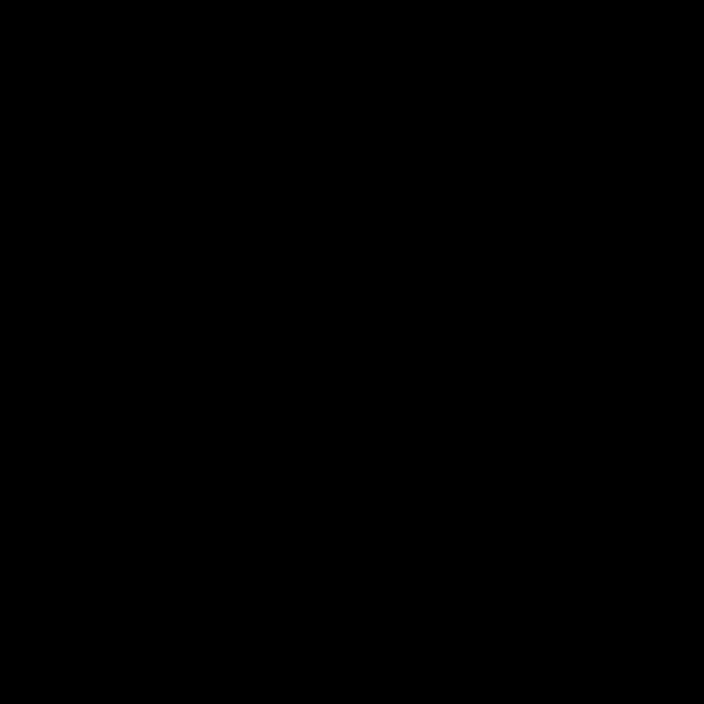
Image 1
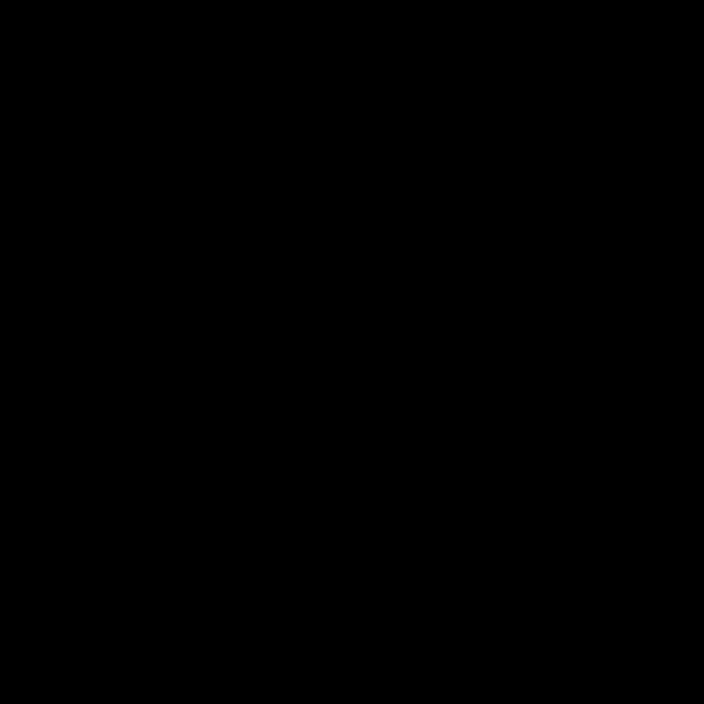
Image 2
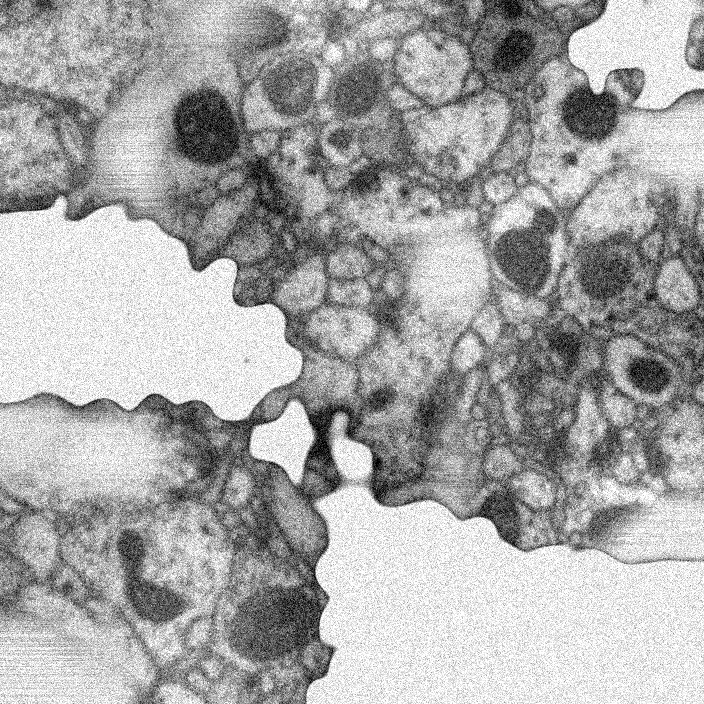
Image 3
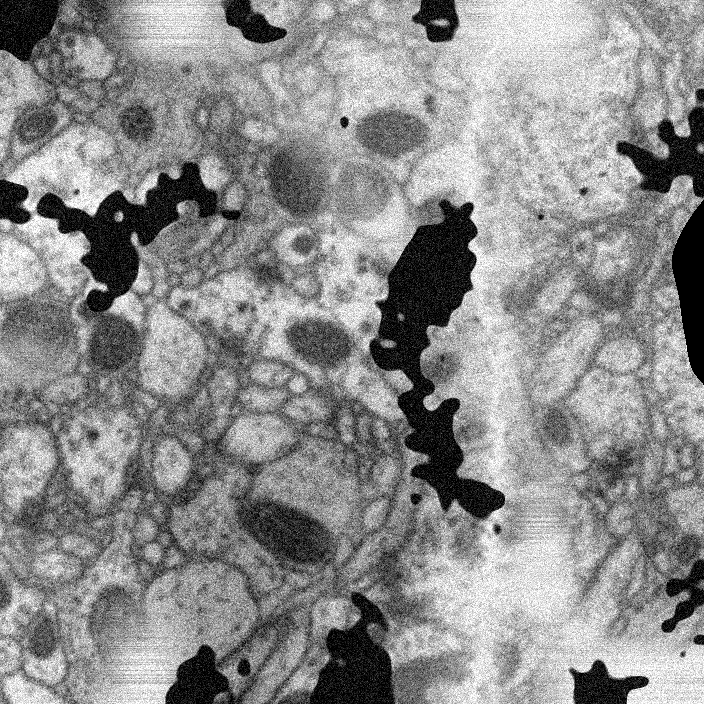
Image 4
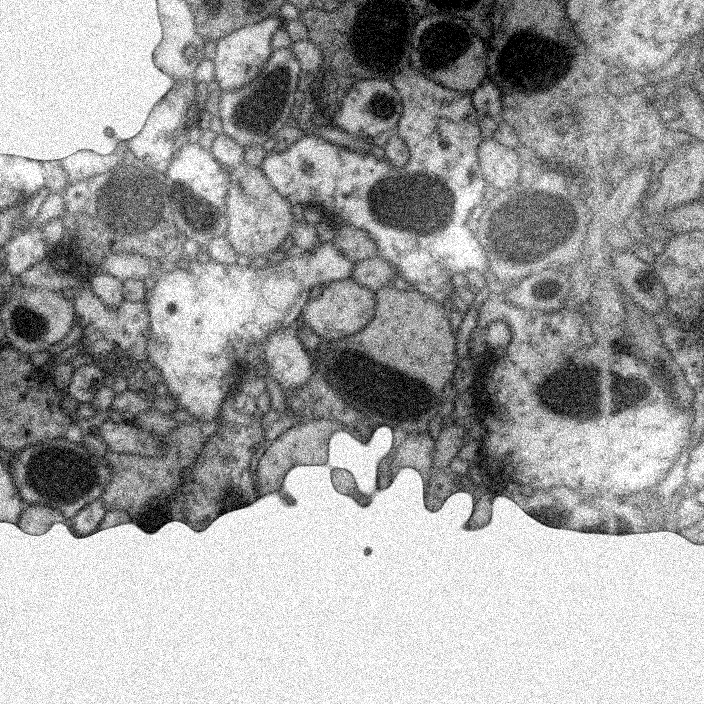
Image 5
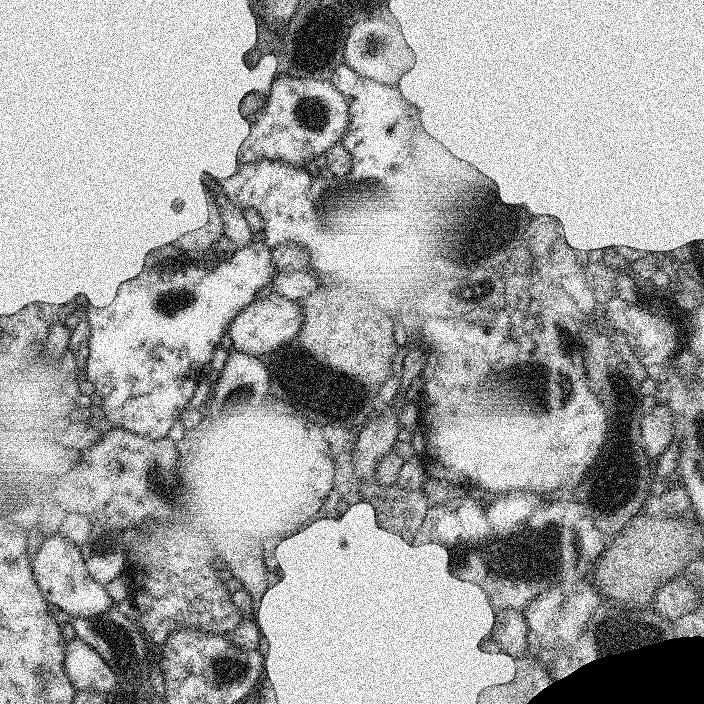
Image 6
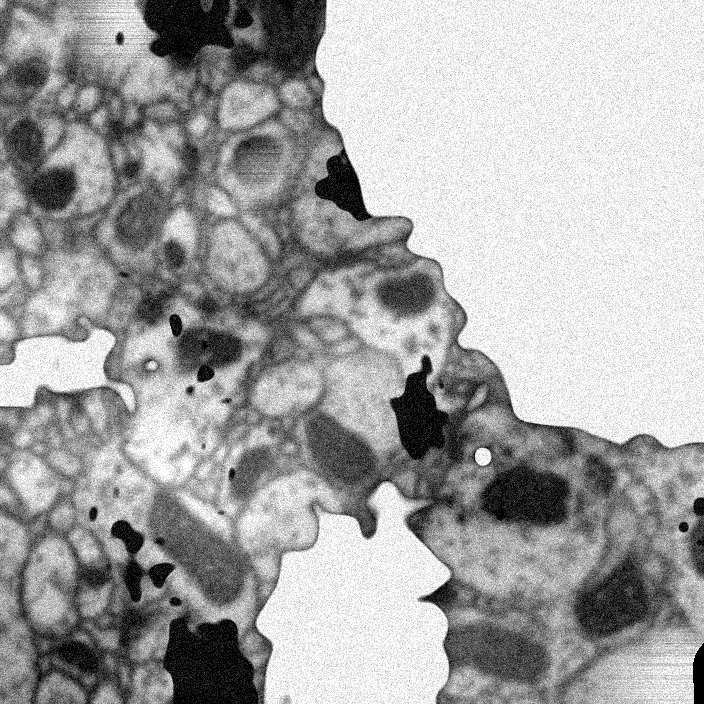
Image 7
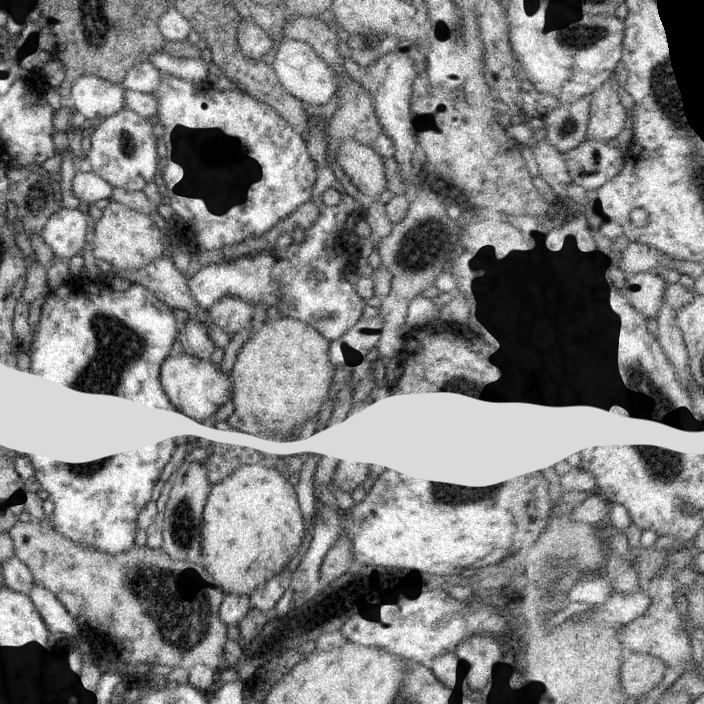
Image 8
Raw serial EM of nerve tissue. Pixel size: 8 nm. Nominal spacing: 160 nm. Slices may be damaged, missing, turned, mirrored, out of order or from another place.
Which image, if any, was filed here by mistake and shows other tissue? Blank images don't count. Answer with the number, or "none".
none

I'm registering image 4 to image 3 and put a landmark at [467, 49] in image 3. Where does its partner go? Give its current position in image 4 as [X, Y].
[194, 136]

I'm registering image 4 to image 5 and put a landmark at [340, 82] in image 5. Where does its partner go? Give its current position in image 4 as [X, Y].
[253, 219]

